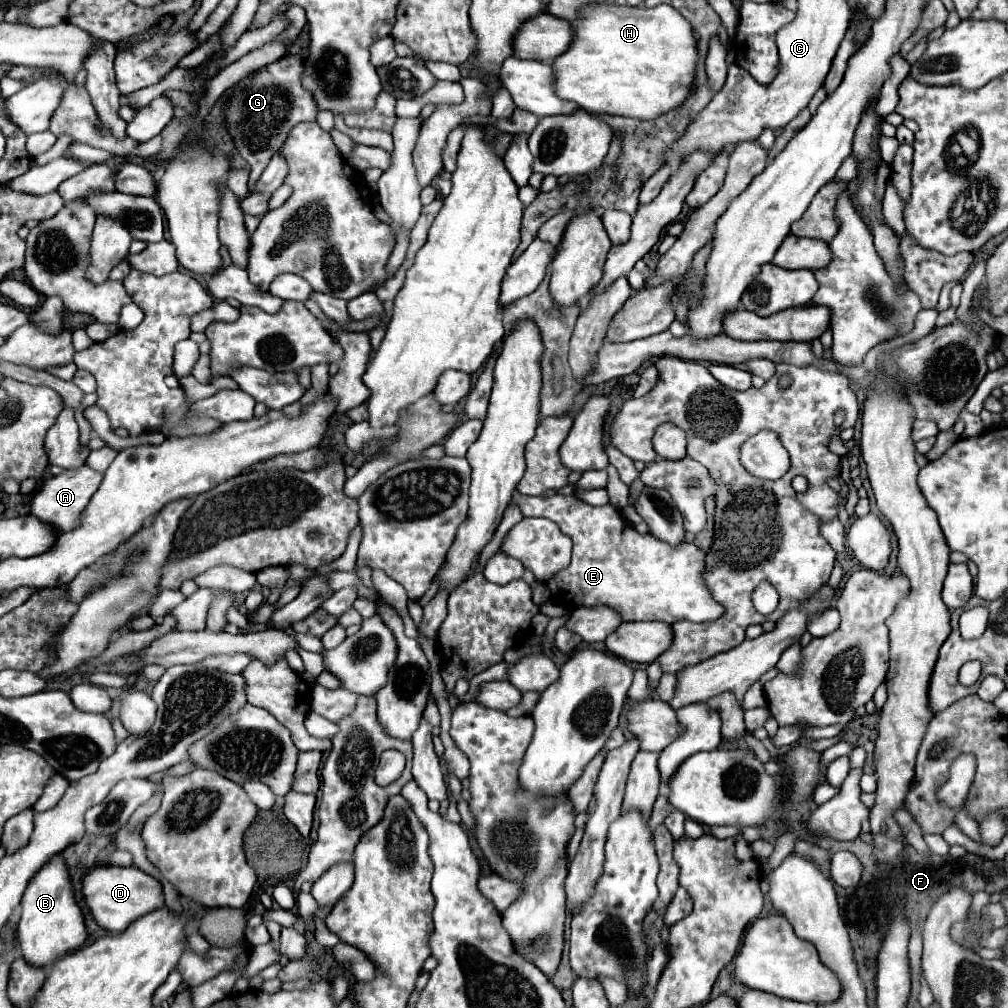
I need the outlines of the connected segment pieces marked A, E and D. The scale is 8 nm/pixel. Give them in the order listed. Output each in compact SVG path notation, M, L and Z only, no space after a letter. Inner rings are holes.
M87 464L79 466L79 470L65 470L59 476L47 478L31 500L31 514L37 516L39 520L51 524L59 532L73 530L75 526L79 526L83 510L87 508L91 496L97 492L97 488L101 484L101 478L103 478L103 474L89 468Z
M513 494L513 502L523 508L523 516L543 516L567 532L573 540L571 566L555 574L547 586L557 602L571 608L605 604L621 612L625 622L661 620L675 624L679 620L711 622L723 616L723 606L713 600L705 584L705 552L695 544L683 542L675 548L659 542L651 534L639 534L611 506L589 506L571 496L523 496Z
M95 866L85 878L83 878L83 894L85 900L97 920L97 924L109 932L123 932L131 922L141 918L147 912L165 908L165 896L163 886L153 876L145 874L143 870L129 866Z

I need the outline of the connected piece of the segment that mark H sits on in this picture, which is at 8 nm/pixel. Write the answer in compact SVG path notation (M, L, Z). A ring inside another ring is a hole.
M589 4L573 26L573 44L553 62L559 98L577 102L591 114L655 120L679 108L695 88L697 36L669 4L655 8Z

